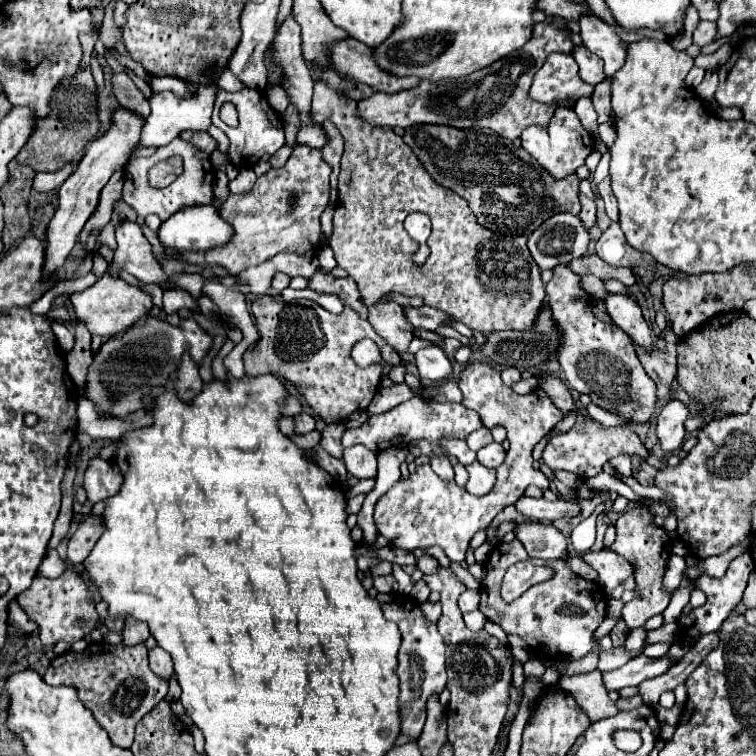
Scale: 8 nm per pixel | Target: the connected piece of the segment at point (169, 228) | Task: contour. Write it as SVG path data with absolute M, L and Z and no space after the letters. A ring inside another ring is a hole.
M192 205L188 209L180 209L170 219L162 221L158 229L158 239L168 249L178 251L208 251L220 245L228 245L232 239L232 225L220 217L218 207L214 205Z

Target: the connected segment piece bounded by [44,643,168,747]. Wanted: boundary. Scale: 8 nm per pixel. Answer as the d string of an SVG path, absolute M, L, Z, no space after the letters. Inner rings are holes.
M90 643L82 653L64 653L58 655L50 661L46 673L44 673L44 681L50 685L74 685L78 689L78 697L80 701L92 711L94 719L98 721L98 725L102 729L106 729L106 733L110 735L112 743L118 747L130 747L134 741L134 727L136 723L154 707L158 705L168 691L168 681L156 677L150 667L148 667L148 649L144 647L144 643L126 649L124 645L110 645L110 643Z

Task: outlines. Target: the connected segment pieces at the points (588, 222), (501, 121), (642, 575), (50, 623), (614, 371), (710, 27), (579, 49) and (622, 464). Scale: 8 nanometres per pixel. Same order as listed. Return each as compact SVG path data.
M580 193L580 203L582 203L582 211L578 217L584 221L584 227L590 229L596 223L596 201L592 201L584 193Z
M536 23L532 39L508 57L502 57L494 65L480 69L468 77L444 79L438 83L420 81L412 89L404 89L394 95L376 93L368 99L358 101L360 115L374 125L384 127L410 127L416 123L436 123L452 125L458 129L478 129L488 127L502 137L516 139L524 127L540 125L548 127L558 105L544 105L528 97L528 87L534 73L542 67L546 57L554 51L572 53L572 39L562 33L564 23Z
M644 503L626 509L616 521L616 539L608 547L610 551L622 555L624 559L628 559L634 565L638 597L632 599L630 603L626 603L622 609L622 619L626 621L630 631L636 627L642 627L656 613L662 613L670 601L670 595L662 591L662 575L666 569L666 559L672 551L672 539L664 527L658 527L654 523L654 517L656 515L650 509L650 505L644 505Z
M64 571L56 579L34 577L32 585L26 591L22 591L16 601L26 611L26 615L38 623L40 641L44 645L54 645L58 641L74 643L78 639L84 639L84 635L90 633L94 625L100 621L94 609L94 601L86 591L84 579L74 571Z
M568 267L554 269L554 277L546 285L548 305L562 331L562 345L558 349L558 361L570 387L590 395L598 407L622 415L628 423L648 425L656 407L656 385L640 365L630 337L616 325L598 321L588 309L590 297L580 287L580 277Z
M700 21L696 33L694 33L694 41L698 47L706 47L710 43L714 43L716 39L716 23L710 23L710 21Z
M574 45L572 55L574 55L576 63L580 65L580 79L582 81L586 81L590 85L596 85L596 83L606 79L600 57L596 57L594 53L588 53L588 49L584 49L582 45Z
M619 455L611 460L609 462L616 468L618 472L620 472L622 475L628 477L632 475L632 464L631 459L629 455Z

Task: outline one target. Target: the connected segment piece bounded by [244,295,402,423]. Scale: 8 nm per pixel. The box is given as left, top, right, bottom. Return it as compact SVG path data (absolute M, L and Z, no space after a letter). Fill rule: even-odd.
M264 295L252 301L252 315L256 317L260 341L254 351L244 353L246 373L264 375L270 371L292 381L300 387L314 413L326 423L340 423L352 413L368 409L370 401L378 393L382 365L370 365L366 369L358 367L350 357L350 349L356 341L370 337L380 347L384 363L402 363L398 353L374 333L372 325L348 305L340 315L334 315L310 299L286 303L280 301L278 295Z

